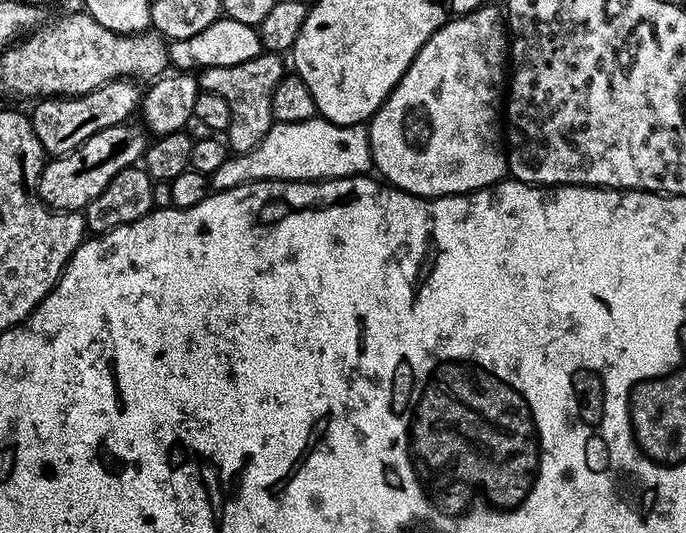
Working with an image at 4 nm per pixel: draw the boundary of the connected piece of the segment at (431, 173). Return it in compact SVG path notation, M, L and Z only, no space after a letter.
M495 6L479 8L473 12L467 12L464 16L456 16L447 20L439 30L433 34L418 50L414 62L402 74L398 86L386 98L386 102L380 109L373 114L370 123L367 125L370 146L372 147L372 163L375 171L387 183L394 188L400 188L403 192L413 192L415 196L427 196L435 198L438 196L459 196L465 192L476 192L479 188L489 188L499 180L505 179L509 175L508 154L506 151L506 128L502 123L502 101L506 96L506 73L510 68L510 37L508 34L508 25L503 11L500 12Z

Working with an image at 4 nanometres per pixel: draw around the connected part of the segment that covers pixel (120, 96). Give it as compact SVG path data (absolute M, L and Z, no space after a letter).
M112 80L106 86L98 90L88 92L85 96L66 96L63 98L44 98L39 101L40 104L33 112L30 112L32 129L34 134L38 134L38 142L44 147L45 153L49 157L64 156L70 150L82 146L86 138L98 134L98 130L106 130L115 124L125 123L132 111L139 109L142 104L142 88L139 83L127 80Z

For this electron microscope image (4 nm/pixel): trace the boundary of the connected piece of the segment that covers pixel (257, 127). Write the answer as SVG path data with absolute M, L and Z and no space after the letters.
M261 52L252 61L241 62L234 66L214 66L203 69L198 76L198 84L203 91L213 92L226 98L230 106L230 126L226 133L226 143L233 153L239 154L254 150L262 138L271 130L272 99L278 82L286 75L286 64L275 52Z

